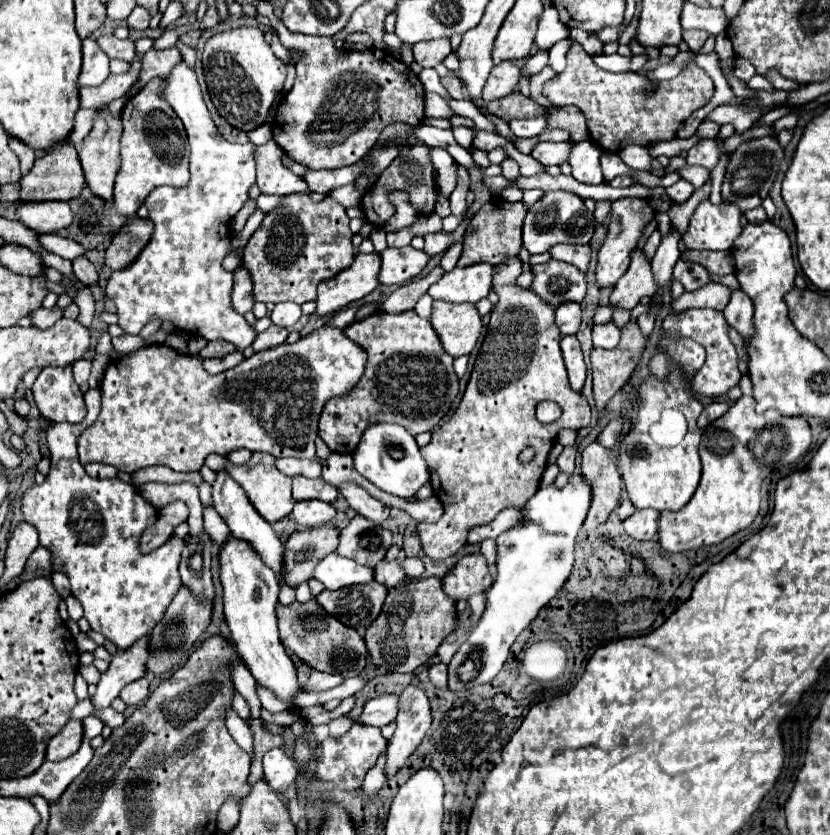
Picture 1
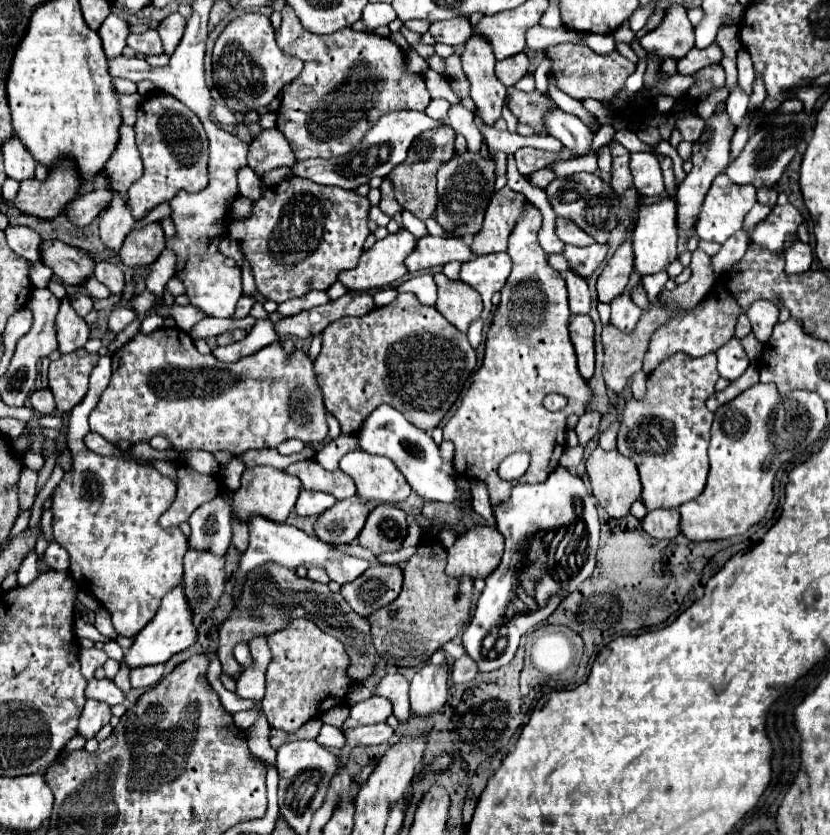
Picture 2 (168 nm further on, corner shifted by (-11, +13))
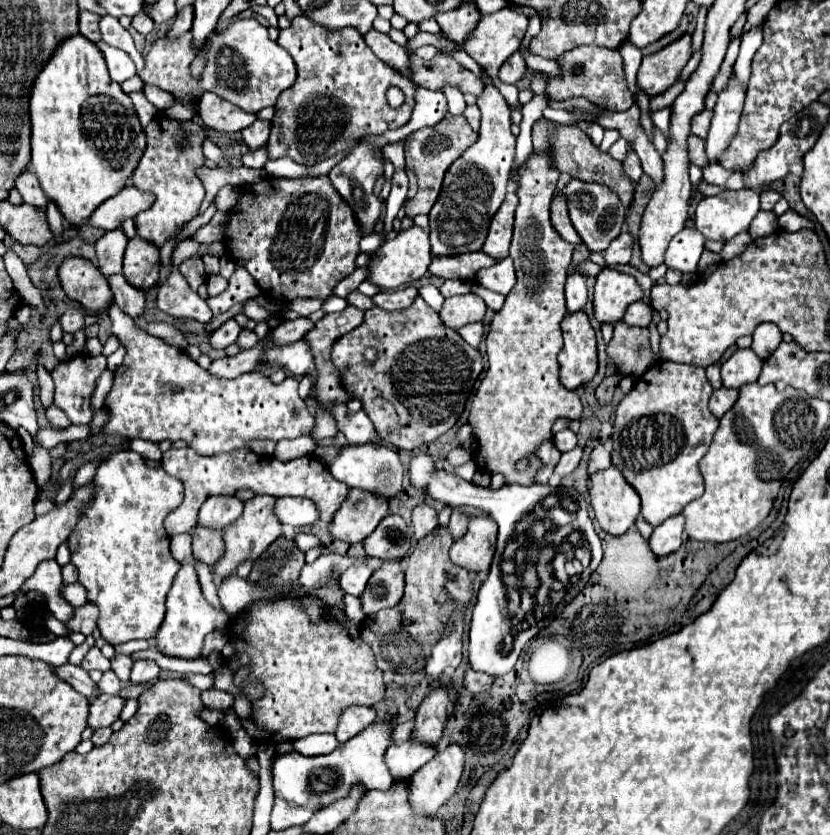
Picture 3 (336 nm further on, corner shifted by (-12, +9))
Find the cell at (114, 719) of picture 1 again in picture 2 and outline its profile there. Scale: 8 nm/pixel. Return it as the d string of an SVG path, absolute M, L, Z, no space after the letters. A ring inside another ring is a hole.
M95 677L87 681L85 697L97 699L97 701L105 701L109 705L117 705L117 703L125 701L123 691L111 679L95 679Z

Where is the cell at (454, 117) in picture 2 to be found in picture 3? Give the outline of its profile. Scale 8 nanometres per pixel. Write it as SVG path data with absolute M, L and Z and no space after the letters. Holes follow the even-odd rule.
M446 87L446 89L442 89L442 93L448 99L448 111L452 115L464 115L464 109L466 109L464 95L458 89L454 89L454 87Z

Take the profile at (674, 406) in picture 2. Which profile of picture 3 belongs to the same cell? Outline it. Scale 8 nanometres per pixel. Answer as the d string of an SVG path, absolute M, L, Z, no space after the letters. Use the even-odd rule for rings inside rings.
M654 363L642 379L636 381L634 389L616 407L614 419L614 449L612 463L622 471L626 481L638 491L642 499L642 517L652 525L660 525L672 515L678 515L690 501L704 493L704 477L700 473L700 459L706 455L712 435L718 429L718 419L708 409L712 385L702 367L682 367L680 363Z

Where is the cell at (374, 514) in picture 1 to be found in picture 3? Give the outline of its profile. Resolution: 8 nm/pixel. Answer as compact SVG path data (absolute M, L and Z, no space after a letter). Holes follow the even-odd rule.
M346 445L342 447L340 455L334 459L334 463L330 465L330 473L346 483L348 487L356 487L362 489L366 493L378 495L378 497L396 497L402 489L402 481L404 481L404 467L402 461L398 457L398 453L390 447L354 447L354 445Z

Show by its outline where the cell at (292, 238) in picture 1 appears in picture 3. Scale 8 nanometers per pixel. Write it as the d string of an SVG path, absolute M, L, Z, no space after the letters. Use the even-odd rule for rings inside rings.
M300 177L300 179L264 179L262 183L258 185L248 185L248 187L242 187L240 189L240 201L236 205L236 211L232 211L230 215L230 223L228 223L228 233L226 233L226 239L224 239L224 245L230 253L230 257L240 263L242 267L246 267L246 271L254 277L254 281L258 283L260 291L270 297L270 299L276 299L280 303L290 303L294 299L300 299L300 297L308 297L308 299L326 299L328 295L332 295L334 287L344 279L348 277L350 273L354 273L356 269L356 257L360 253L360 243L362 239L362 229L360 229L360 223L354 215L354 211L350 209L350 205L342 199L342 195L338 195L338 191L332 187L332 183L324 177Z

